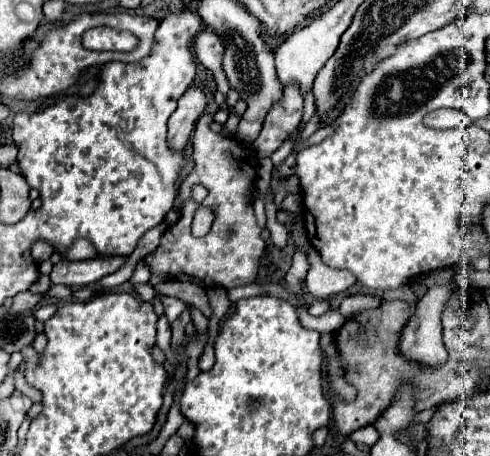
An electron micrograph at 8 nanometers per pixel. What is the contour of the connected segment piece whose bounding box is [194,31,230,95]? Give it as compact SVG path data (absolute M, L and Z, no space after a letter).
M202 31L196 37L194 51L196 51L196 59L208 71L212 71L218 91L226 95L226 91L230 89L230 83L228 83L228 79L226 79L226 75L222 71L222 57L224 57L224 43L222 43L222 39L214 31Z

